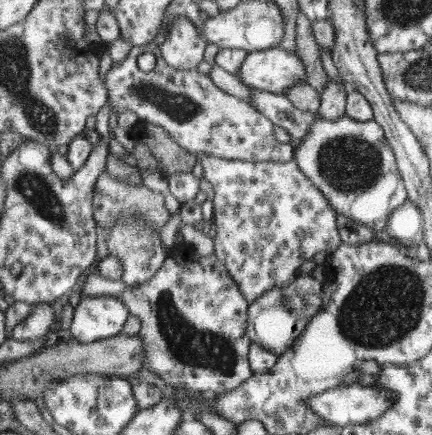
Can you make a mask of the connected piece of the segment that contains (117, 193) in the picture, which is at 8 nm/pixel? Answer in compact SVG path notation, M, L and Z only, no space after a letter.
M106 170L100 173L100 176L95 183L95 190L93 196L93 216L94 220L98 222L98 226L108 234L110 228L116 224L118 218L122 218L122 214L138 214L142 220L146 220L150 226L154 226L156 230L162 228L168 220L170 220L170 214L164 206L164 196L160 192L154 192L146 186L140 186L139 188L131 186L124 180L119 180L117 177L111 176Z

